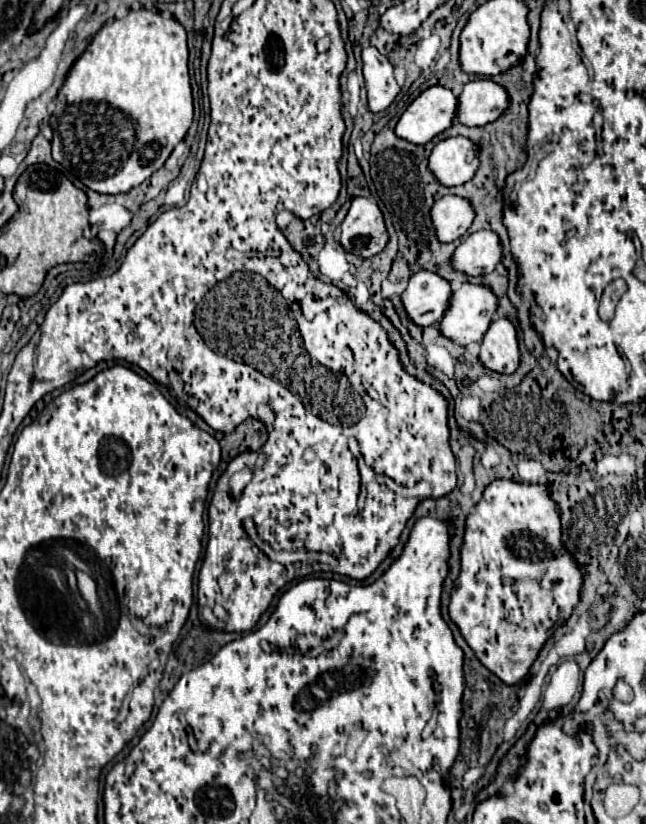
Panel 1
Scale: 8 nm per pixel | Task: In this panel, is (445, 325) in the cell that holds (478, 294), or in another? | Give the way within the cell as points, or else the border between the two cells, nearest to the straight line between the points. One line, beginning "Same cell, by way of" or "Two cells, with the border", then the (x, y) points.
Same cell, by way of (467, 317)

